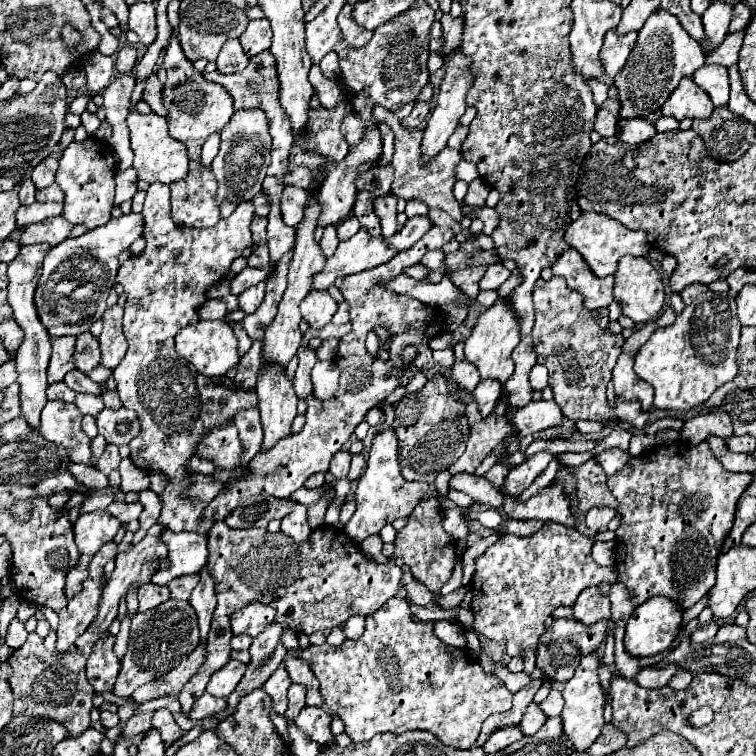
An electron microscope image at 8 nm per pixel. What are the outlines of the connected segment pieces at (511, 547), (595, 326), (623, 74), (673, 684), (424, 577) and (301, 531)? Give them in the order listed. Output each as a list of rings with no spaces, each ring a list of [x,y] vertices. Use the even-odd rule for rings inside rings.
[[[547,521],[535,535],[529,537],[501,535],[497,543],[487,547],[487,551],[475,559],[475,575],[471,581],[475,631],[487,639],[503,639],[507,655],[521,655],[525,661],[525,673],[529,675],[536,667],[537,643],[545,631],[545,619],[553,613],[553,609],[559,605],[573,607],[577,595],[589,585],[599,585],[603,581],[615,583],[619,579],[613,567],[601,567],[593,561],[591,547],[593,541],[589,537],[581,535],[577,529],[569,529],[553,521]]]
[[[539,277],[533,287],[533,303],[533,343],[537,361],[549,369],[549,387],[553,389],[553,401],[561,407],[563,415],[571,421],[620,419],[634,428],[644,429],[649,413],[643,412],[637,401],[628,402],[616,398],[614,405],[609,405],[605,397],[607,383],[611,381],[611,371],[625,343],[623,335],[603,333],[609,323],[607,307],[589,311],[583,305],[583,297],[577,291],[569,289],[561,277],[551,277],[547,281]]]
[[[659,9],[639,29],[639,39],[627,57],[627,63],[615,75],[615,87],[619,93],[619,115],[617,119],[647,119],[653,111],[671,97],[683,77],[691,77],[705,63],[703,47],[683,29],[679,19]]]
[[[681,670],[674,676],[668,685],[675,691],[686,689],[693,679],[693,675],[688,671]]]
[[[423,499],[423,503],[419,503],[419,507],[409,515],[409,523],[395,537],[395,557],[401,557],[411,573],[433,593],[439,593],[439,589],[449,581],[455,565],[455,553],[449,553],[451,541],[445,529],[441,529],[441,517],[443,513],[437,507],[437,499]]]
[[[297,503],[295,509],[287,517],[281,519],[281,531],[293,537],[295,543],[301,543],[303,539],[307,539],[311,533],[311,527],[307,523],[307,507]]]

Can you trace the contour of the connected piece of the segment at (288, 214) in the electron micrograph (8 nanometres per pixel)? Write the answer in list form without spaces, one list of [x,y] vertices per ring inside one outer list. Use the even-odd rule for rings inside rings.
[[[285,187],[281,195],[281,215],[285,225],[295,227],[299,223],[299,219],[303,217],[303,207],[307,205],[307,199],[309,199],[309,193],[305,189]]]

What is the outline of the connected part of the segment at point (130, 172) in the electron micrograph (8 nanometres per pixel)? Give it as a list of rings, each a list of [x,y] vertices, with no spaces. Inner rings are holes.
[[[129,167],[129,169],[117,173],[117,179],[115,179],[115,183],[117,183],[115,205],[121,205],[123,201],[133,199],[135,191],[137,191],[137,181],[139,181],[139,177],[137,177],[135,167]]]

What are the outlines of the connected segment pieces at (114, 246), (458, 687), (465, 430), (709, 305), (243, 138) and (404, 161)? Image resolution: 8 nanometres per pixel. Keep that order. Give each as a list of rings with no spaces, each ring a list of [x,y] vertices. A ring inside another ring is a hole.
[[[129,213],[119,219],[113,217],[109,223],[91,229],[77,239],[69,237],[47,253],[43,273],[35,289],[35,307],[49,337],[77,337],[79,333],[89,331],[93,321],[101,319],[107,309],[107,295],[117,277],[117,257],[141,235],[143,217],[139,213]]]
[[[389,599],[375,615],[369,615],[367,617],[367,627],[365,627],[365,633],[361,639],[347,639],[341,647],[331,647],[329,643],[323,643],[321,647],[317,645],[311,645],[309,649],[303,649],[303,651],[289,651],[289,655],[297,655],[299,659],[305,659],[309,665],[311,665],[311,671],[315,673],[315,677],[319,679],[321,683],[321,695],[323,695],[323,701],[325,701],[325,709],[329,713],[335,713],[341,717],[341,721],[345,723],[345,733],[351,737],[351,741],[355,743],[365,743],[369,741],[375,733],[405,733],[405,731],[413,731],[413,729],[419,729],[419,731],[431,731],[441,743],[449,745],[449,747],[455,747],[455,749],[471,749],[473,743],[477,741],[479,737],[479,731],[481,731],[481,725],[483,721],[493,715],[493,713],[503,713],[503,711],[509,711],[511,709],[511,701],[513,701],[513,695],[511,691],[505,687],[505,683],[499,679],[499,677],[489,677],[485,675],[485,671],[481,669],[481,665],[477,661],[469,661],[467,655],[461,655],[461,659],[455,657],[455,649],[445,645],[435,633],[433,633],[433,623],[425,623],[425,621],[411,621],[411,609],[409,609],[409,603],[407,599]]]
[[[437,373],[427,379],[425,387],[415,393],[407,393],[399,403],[395,403],[395,433],[399,437],[399,463],[401,473],[409,481],[433,483],[435,477],[455,463],[467,447],[471,425],[465,419],[465,407],[461,391],[455,393],[453,385],[443,373]]]
[[[705,289],[695,299],[695,303],[685,307],[683,313],[677,315],[677,321],[673,325],[657,329],[635,355],[635,373],[655,387],[655,407],[689,411],[693,407],[703,405],[713,395],[713,391],[717,391],[723,383],[731,381],[737,375],[735,357],[739,347],[739,329],[741,325],[737,321],[735,299],[725,293],[713,293],[711,289]]]
[[[239,109],[233,113],[231,121],[221,131],[221,149],[211,163],[211,169],[219,181],[217,203],[241,199],[253,199],[261,191],[261,183],[265,179],[267,167],[271,163],[271,135],[269,135],[269,119],[263,109]]]
[[[391,111],[383,115],[383,121],[393,129],[395,133],[395,155],[393,155],[393,169],[395,169],[395,179],[391,185],[391,193],[403,199],[419,199],[427,203],[429,207],[439,207],[447,211],[451,219],[461,223],[463,213],[461,205],[453,197],[453,185],[455,185],[455,167],[461,161],[461,151],[457,149],[445,149],[439,155],[435,155],[429,163],[423,163],[421,157],[421,139],[423,139],[423,129],[409,129],[403,127],[401,119],[395,117]]]

